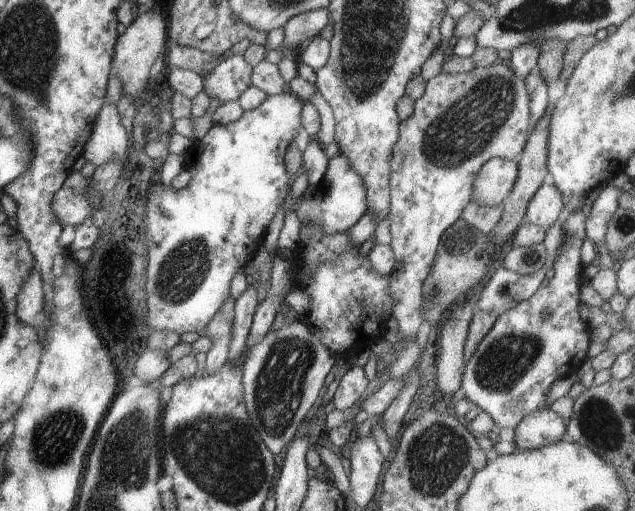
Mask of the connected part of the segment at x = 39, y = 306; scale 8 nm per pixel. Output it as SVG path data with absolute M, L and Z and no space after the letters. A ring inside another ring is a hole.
M34 268L26 279L16 304L17 318L24 325L37 328L35 318L46 308L46 293L47 288L45 288L40 272Z

